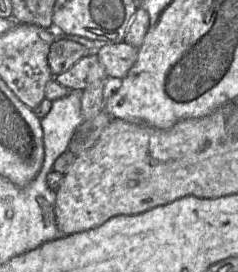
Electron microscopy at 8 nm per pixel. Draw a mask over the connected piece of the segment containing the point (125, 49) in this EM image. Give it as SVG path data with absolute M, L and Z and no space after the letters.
M122 41L117 44L104 44L95 53L107 79L123 79L137 60L138 48Z

